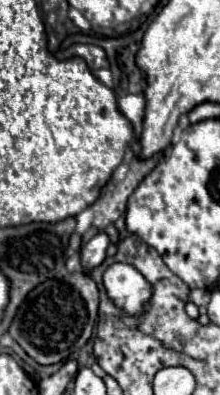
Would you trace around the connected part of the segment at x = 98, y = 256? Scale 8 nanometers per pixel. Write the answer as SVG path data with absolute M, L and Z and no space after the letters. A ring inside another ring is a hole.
M98 233L98 235L94 235L94 237L82 247L82 257L80 257L80 261L82 261L84 271L92 271L94 267L98 267L98 265L104 261L104 257L106 257L106 247L108 247L108 245L110 245L108 235L106 235L106 233Z

